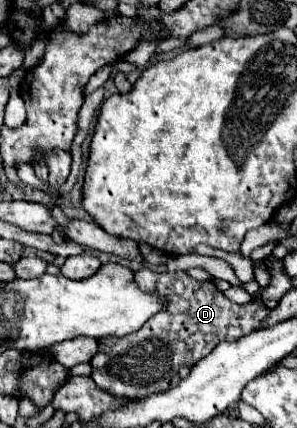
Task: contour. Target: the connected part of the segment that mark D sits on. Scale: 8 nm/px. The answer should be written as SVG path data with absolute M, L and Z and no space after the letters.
M140 269L134 273L136 283L140 289L158 291L162 297L168 299L166 311L150 317L138 331L126 337L104 337L100 341L118 341L116 353L102 353L98 351L92 365L92 379L96 385L108 393L128 399L144 399L152 393L166 391L170 387L170 379L180 369L180 355L182 363L188 351L188 367L196 365L198 359L206 357L220 341L236 341L242 335L248 335L252 329L268 317L270 309L264 307L260 299L254 299L246 305L236 305L224 297L216 289L212 281L202 283L188 277L184 271L176 273L156 273L150 269Z

